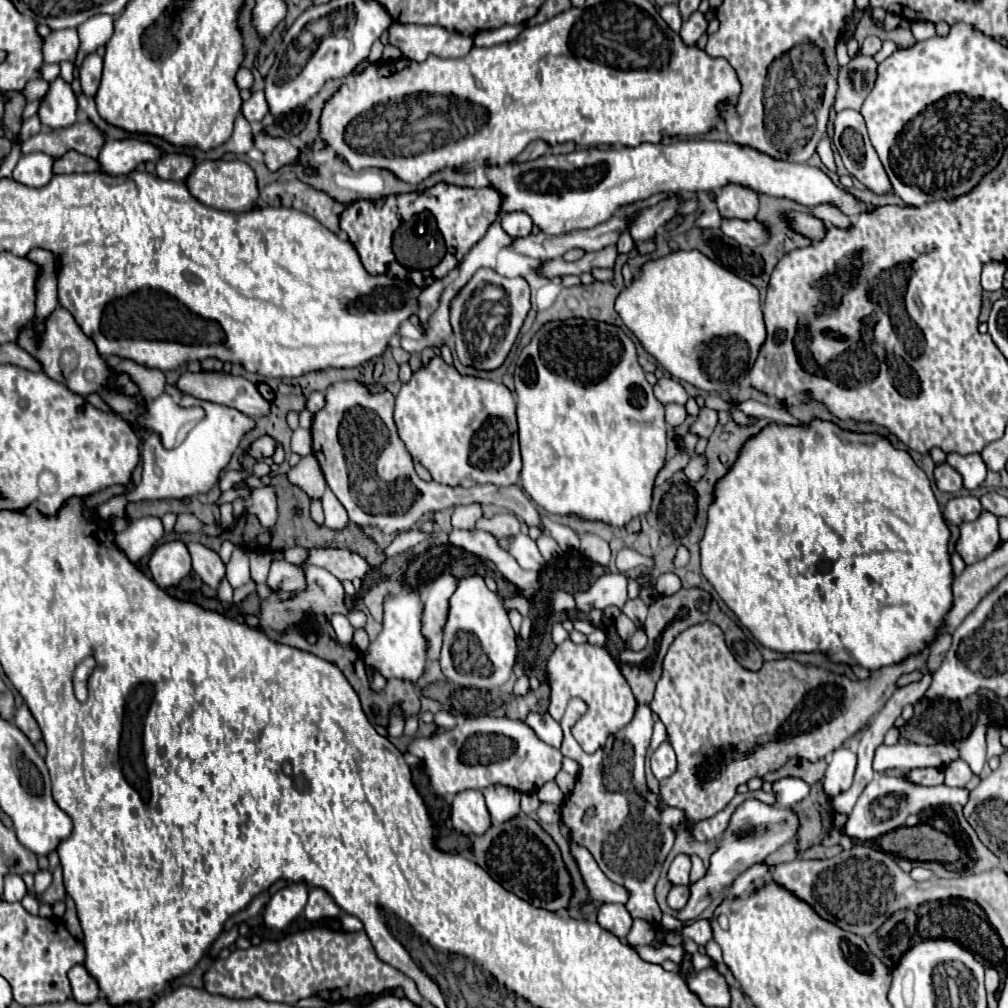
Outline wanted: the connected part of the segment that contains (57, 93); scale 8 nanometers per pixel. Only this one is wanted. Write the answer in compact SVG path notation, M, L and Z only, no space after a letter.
M61 77L51 81L47 95L41 99L37 115L45 127L61 129L73 125L77 119L77 97L71 85Z

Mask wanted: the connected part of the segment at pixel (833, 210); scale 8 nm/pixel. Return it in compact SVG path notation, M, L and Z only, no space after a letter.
M815 205L811 211L815 217L821 217L821 221L825 221L829 225L845 227L849 223L849 217L845 213L841 213L841 209L837 209L837 205Z

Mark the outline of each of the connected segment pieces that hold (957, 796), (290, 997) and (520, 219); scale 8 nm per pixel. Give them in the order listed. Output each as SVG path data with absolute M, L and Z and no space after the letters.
M875 775L875 779L865 787L861 793L855 809L851 811L851 817L845 825L845 835L857 841L873 841L897 827L905 825L905 819L911 813L919 813L925 807L933 805L965 805L969 801L969 789L965 787L947 787L947 785L937 785L937 787L919 787L909 783L905 777L887 777L887 775Z
M313 927L287 935L281 941L263 941L248 949L235 949L227 959L217 959L203 975L203 987L209 993L219 993L235 999L263 997L267 1001L297 1003L303 997L317 995L325 1001L345 1001L365 993L383 993L403 987L405 997L421 1003L421 995L413 979L399 969L385 965L369 945L365 931L337 933L325 927Z
M505 213L501 217L501 227L511 237L527 237L531 233L531 217L527 213Z

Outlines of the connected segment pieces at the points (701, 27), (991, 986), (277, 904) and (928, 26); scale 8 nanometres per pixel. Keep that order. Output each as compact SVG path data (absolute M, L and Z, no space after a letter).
M695 11L687 21L683 21L683 27L681 27L681 39L685 41L685 45L695 45L699 41L701 35L707 33L707 21L705 21L705 15Z
M993 966L985 969L985 987L987 987L987 993L997 993L997 989L999 989L999 973Z
M291 883L279 889L263 911L263 921L271 929L285 929L299 913L305 909L307 903L307 883Z
M918 21L918 32L912 33L918 41L923 41L936 35L934 24L928 21Z

